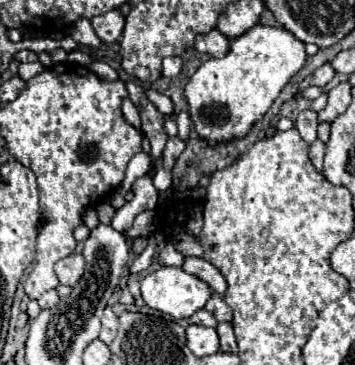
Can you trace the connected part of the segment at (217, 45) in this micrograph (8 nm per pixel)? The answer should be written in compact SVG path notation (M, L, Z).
M217 28L211 30L209 34L199 34L197 36L197 42L195 42L195 50L199 52L205 52L213 58L219 58L219 56L225 56L229 52L229 38L223 36Z

